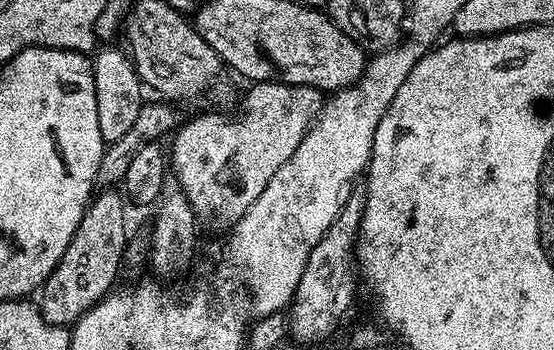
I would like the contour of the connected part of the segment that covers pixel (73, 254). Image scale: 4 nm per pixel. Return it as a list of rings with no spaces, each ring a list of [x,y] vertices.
[[[112,188],[103,192],[105,194],[97,193],[88,203],[88,211],[82,216],[62,260],[44,281],[38,298],[40,315],[55,326],[71,327],[91,306],[97,306],[117,285],[120,265],[125,265],[130,241],[128,222],[124,219],[126,198],[123,193],[115,194]]]

